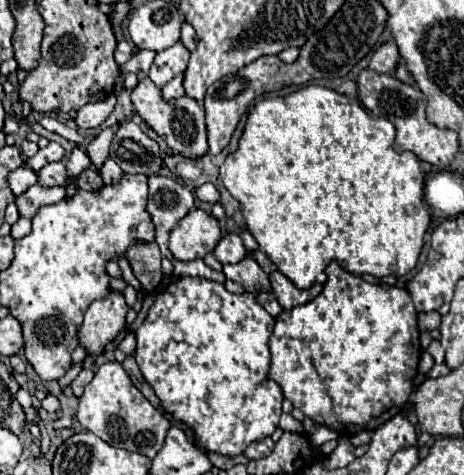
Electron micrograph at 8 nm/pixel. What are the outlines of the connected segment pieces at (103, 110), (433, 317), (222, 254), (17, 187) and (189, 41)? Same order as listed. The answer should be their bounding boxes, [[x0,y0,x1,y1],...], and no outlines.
[[76,95,116,129],[418,311,442,331],[214,233,246,265],[8,167,38,197],[180,23,196,51]]

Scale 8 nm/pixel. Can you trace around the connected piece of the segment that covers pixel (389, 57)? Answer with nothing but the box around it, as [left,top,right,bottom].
[370,41,400,73]

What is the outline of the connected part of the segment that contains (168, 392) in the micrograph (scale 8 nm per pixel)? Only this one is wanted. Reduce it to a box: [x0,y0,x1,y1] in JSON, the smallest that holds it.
[134,277,282,457]

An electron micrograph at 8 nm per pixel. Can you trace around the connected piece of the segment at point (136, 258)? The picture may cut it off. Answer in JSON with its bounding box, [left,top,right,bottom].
[126,243,162,295]

